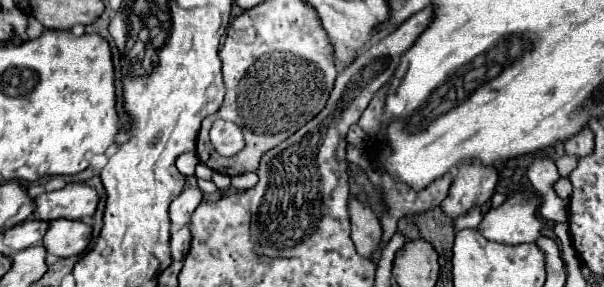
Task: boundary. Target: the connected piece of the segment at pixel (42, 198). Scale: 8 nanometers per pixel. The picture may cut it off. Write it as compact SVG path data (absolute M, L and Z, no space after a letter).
M70 183L64 189L38 195L34 217L42 221L54 221L60 217L84 219L96 213L98 201L98 193L86 183Z

